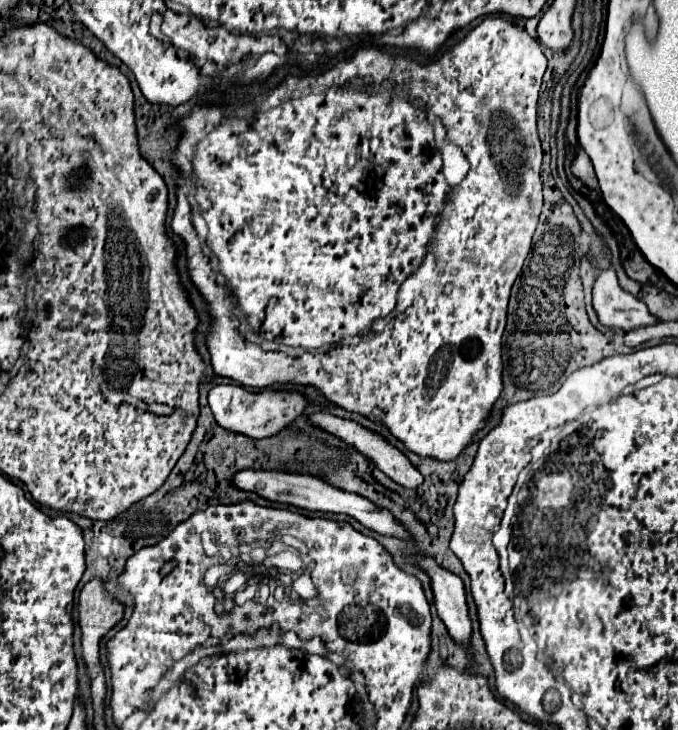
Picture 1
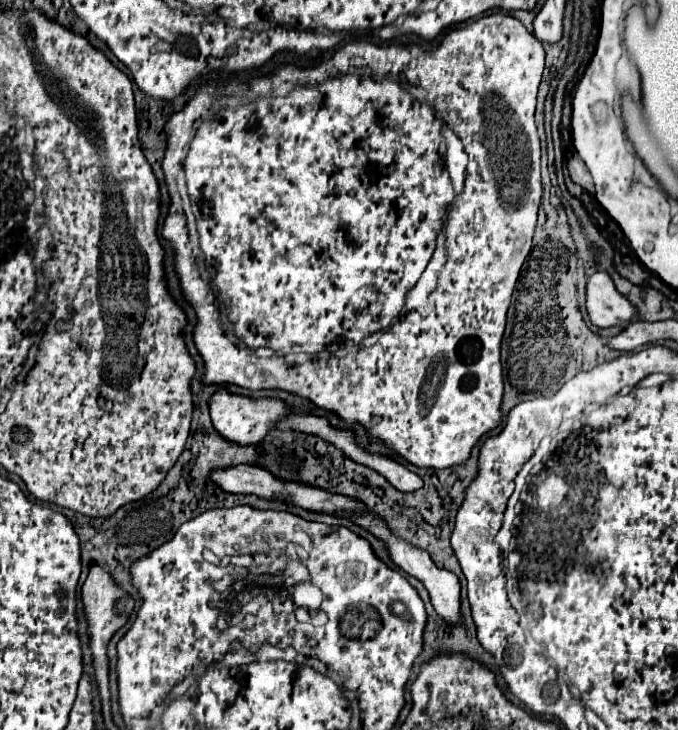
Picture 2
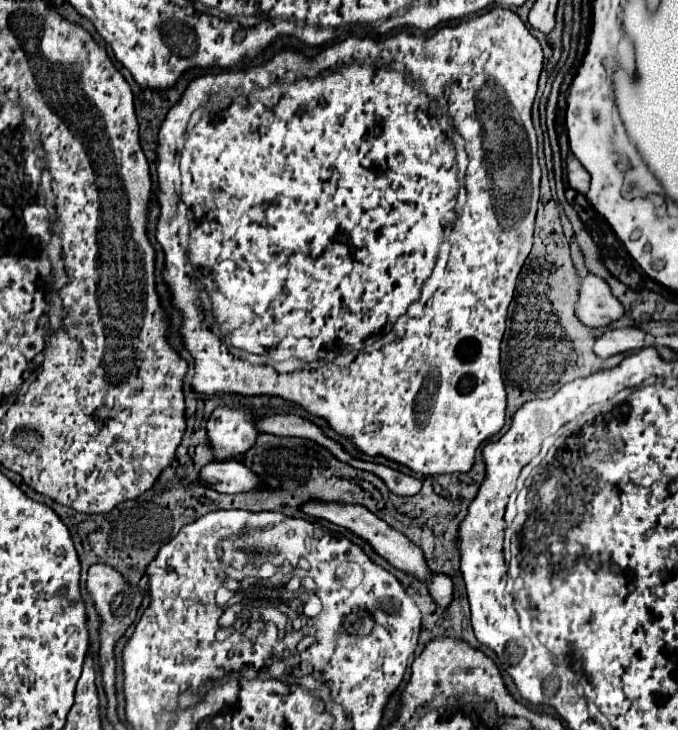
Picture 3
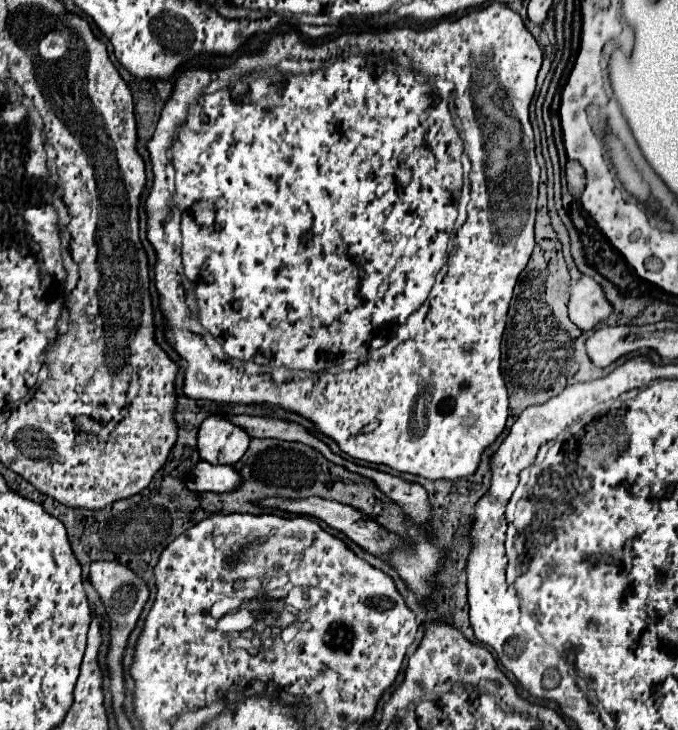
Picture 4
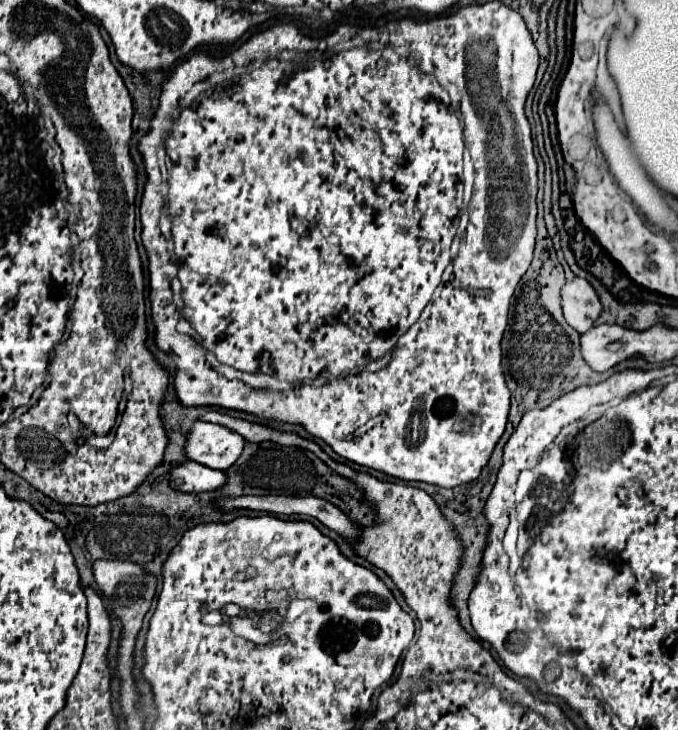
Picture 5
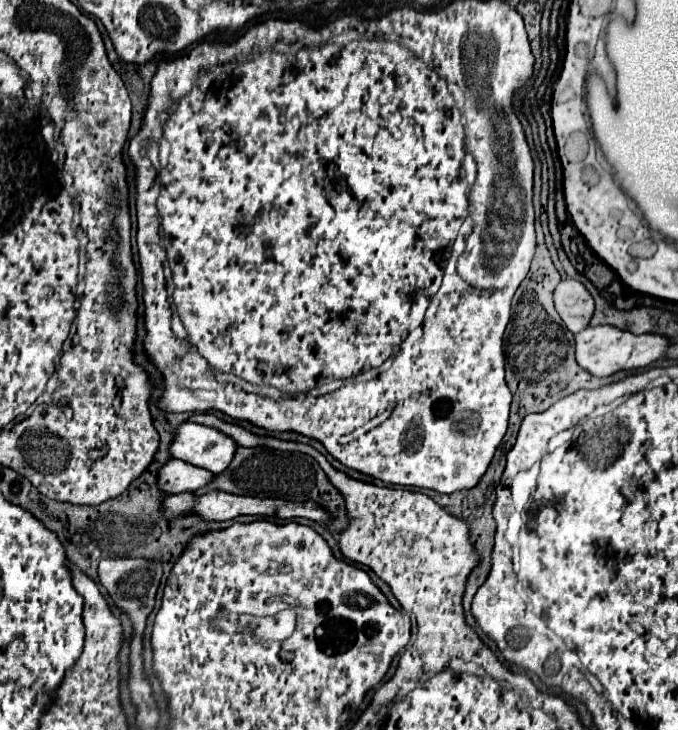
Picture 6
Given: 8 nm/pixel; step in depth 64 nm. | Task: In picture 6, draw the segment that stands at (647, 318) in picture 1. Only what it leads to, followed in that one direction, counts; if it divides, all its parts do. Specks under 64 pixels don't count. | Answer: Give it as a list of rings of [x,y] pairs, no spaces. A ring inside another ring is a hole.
[[[562,280],[554,292],[554,304],[570,332],[582,332],[588,328],[594,316],[594,298],[580,280]]]

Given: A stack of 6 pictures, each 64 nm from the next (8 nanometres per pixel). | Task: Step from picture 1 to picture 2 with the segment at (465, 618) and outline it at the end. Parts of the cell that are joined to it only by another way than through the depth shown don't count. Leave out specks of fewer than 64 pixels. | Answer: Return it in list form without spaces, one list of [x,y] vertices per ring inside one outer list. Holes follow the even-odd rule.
[[[340,512],[340,514],[336,514],[336,516],[346,516],[346,518],[350,518],[352,522],[356,522],[358,526],[366,528],[368,532],[372,532],[376,538],[384,540],[386,546],[388,546],[388,550],[390,550],[392,560],[394,560],[402,570],[406,570],[408,574],[412,574],[412,576],[416,576],[416,578],[420,578],[420,580],[424,582],[426,590],[430,592],[430,602],[432,602],[434,610],[438,612],[438,616],[444,618],[450,626],[458,626],[458,624],[460,624],[460,620],[462,620],[462,610],[460,610],[460,580],[458,580],[456,574],[438,568],[438,566],[432,562],[432,558],[428,556],[428,552],[422,552],[420,548],[414,548],[414,546],[408,544],[406,540],[396,538],[396,536],[388,530],[388,526],[386,526],[378,516],[372,516],[372,514],[350,516],[348,512]]]

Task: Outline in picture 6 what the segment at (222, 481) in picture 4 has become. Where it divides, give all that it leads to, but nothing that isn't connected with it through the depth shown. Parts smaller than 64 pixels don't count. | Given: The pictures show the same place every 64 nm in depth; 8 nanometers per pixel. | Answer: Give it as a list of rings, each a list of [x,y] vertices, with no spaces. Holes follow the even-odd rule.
[[[168,460],[168,464],[160,470],[158,484],[168,494],[180,494],[180,492],[196,492],[198,488],[204,488],[212,484],[216,474],[192,466],[182,460]]]

